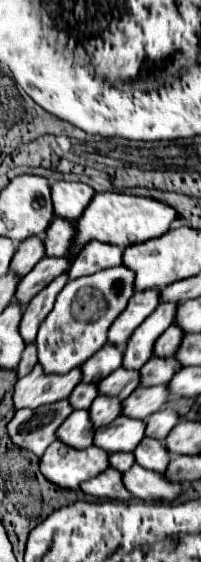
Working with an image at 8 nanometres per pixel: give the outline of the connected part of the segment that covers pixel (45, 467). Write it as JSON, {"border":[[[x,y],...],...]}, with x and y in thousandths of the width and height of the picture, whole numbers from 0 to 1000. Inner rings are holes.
{"border":[[[269,785],[249,799],[209,810],[199,838],[209,845],[338,870],[398,867],[398,859],[478,849],[517,835],[547,831],[547,806],[498,795],[448,799],[368,799],[308,785]]]}

